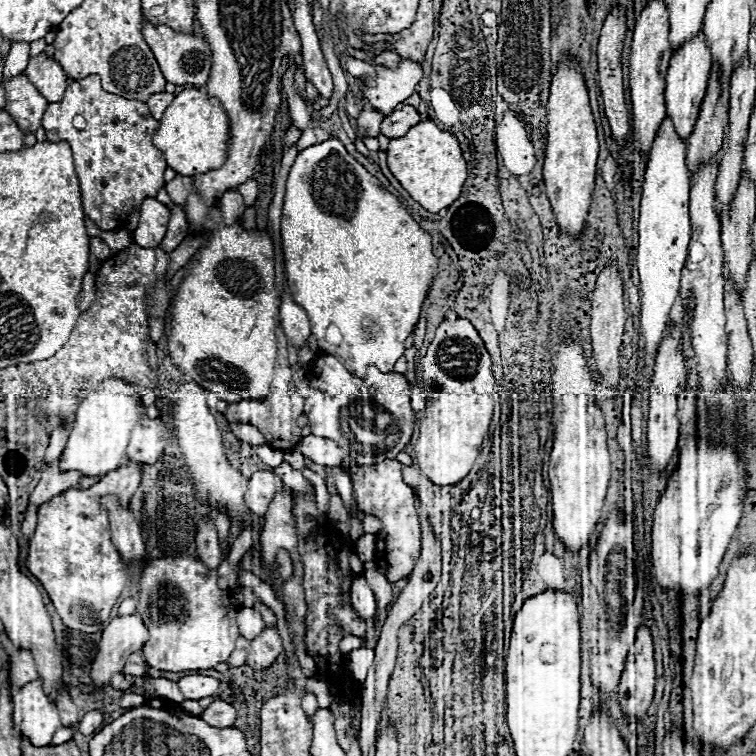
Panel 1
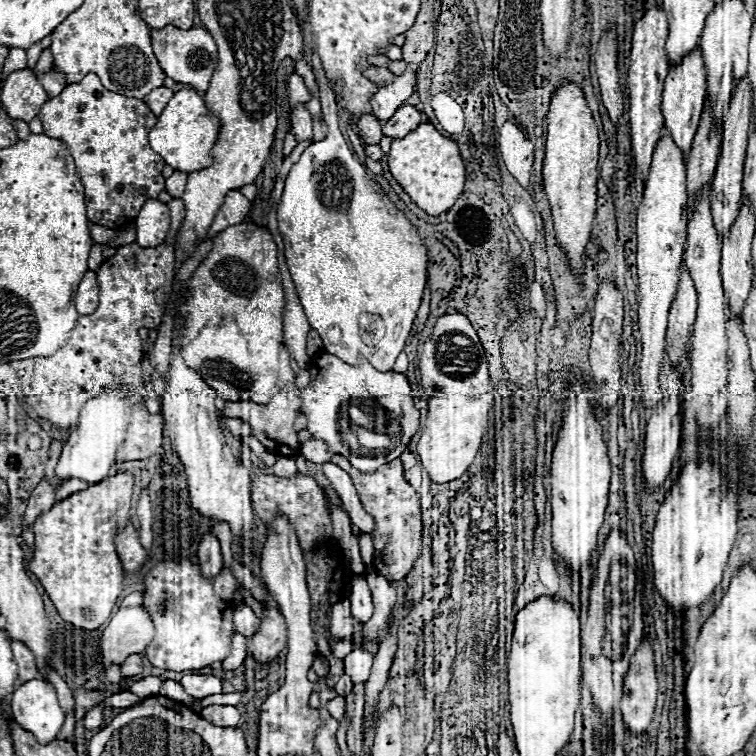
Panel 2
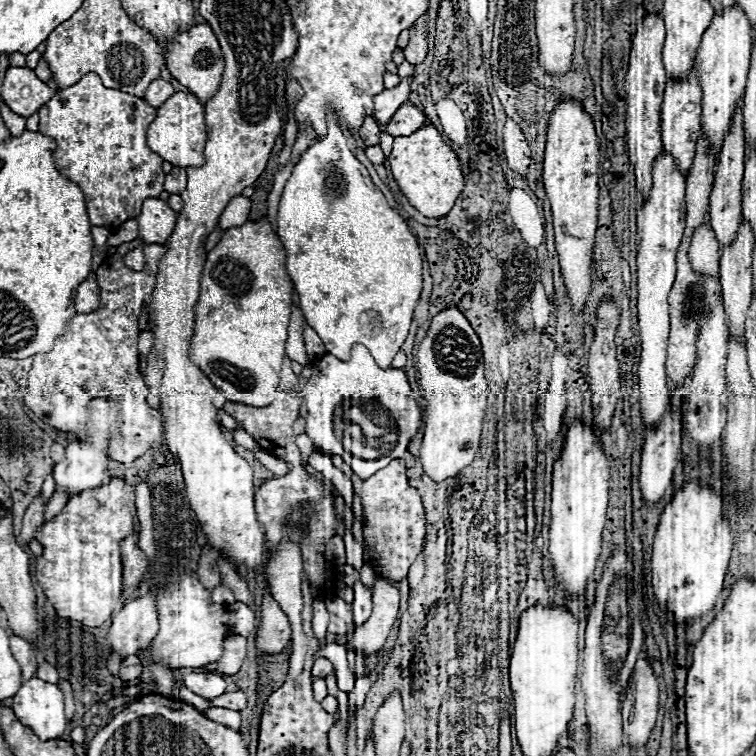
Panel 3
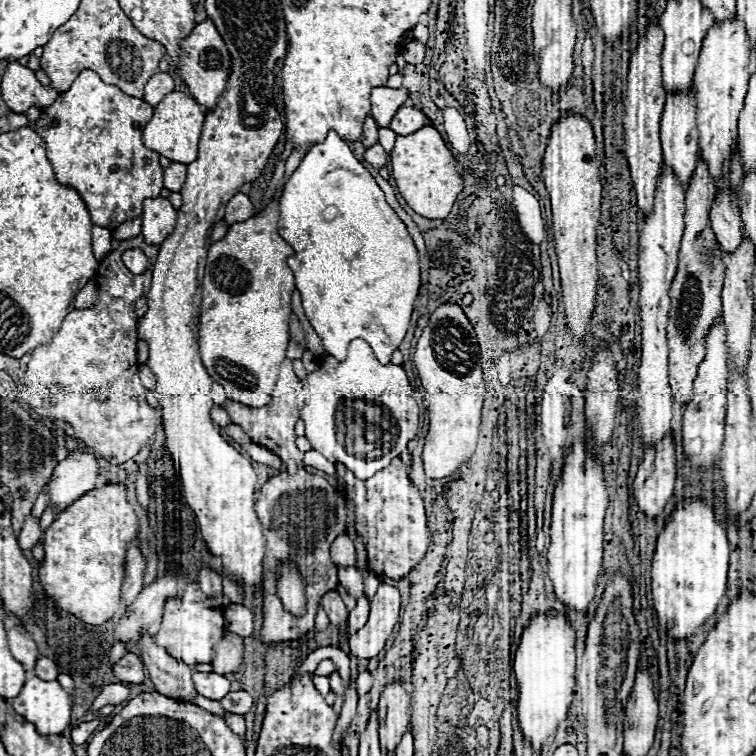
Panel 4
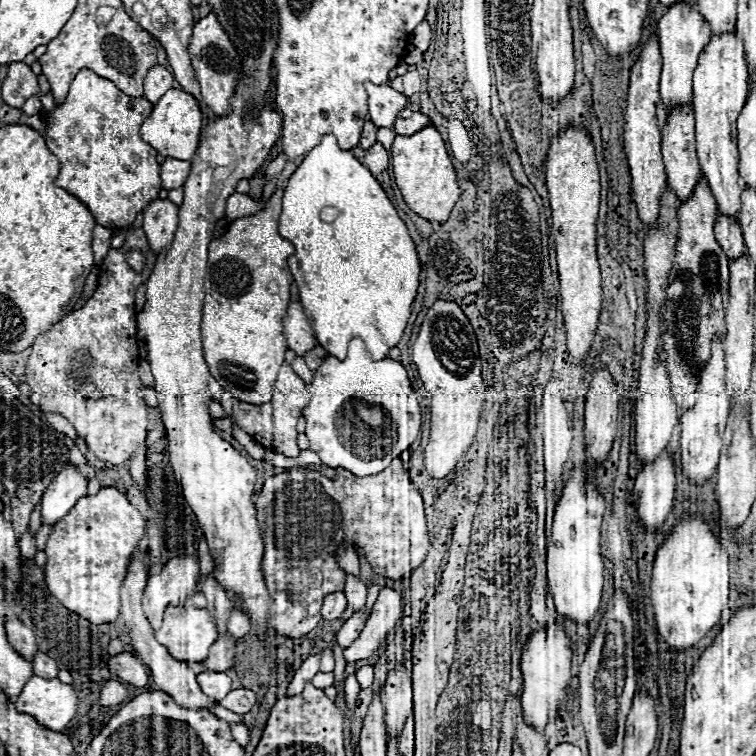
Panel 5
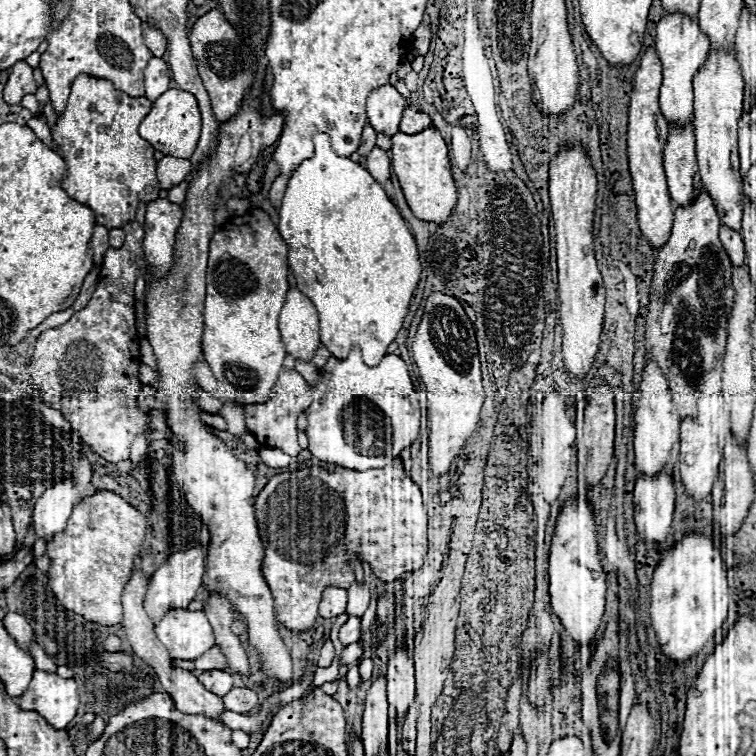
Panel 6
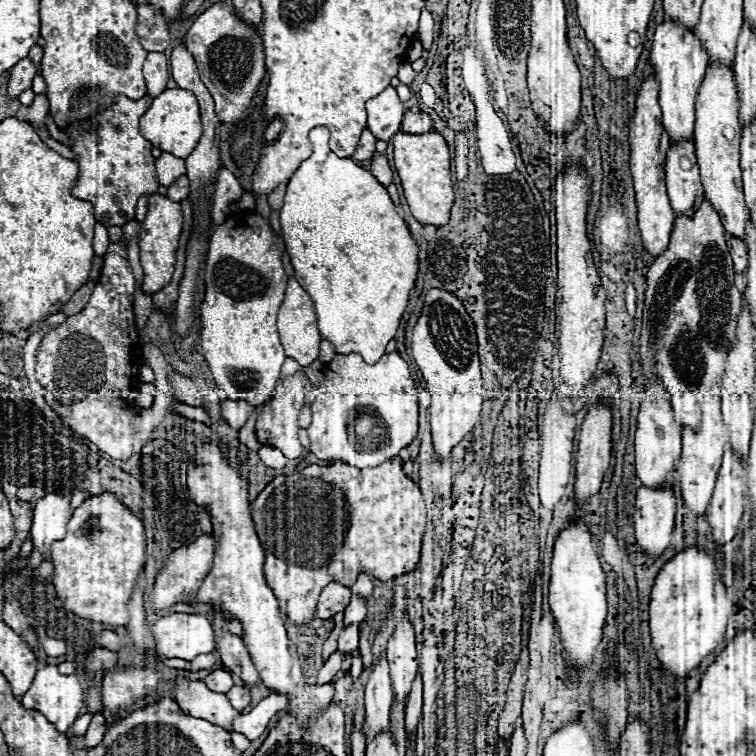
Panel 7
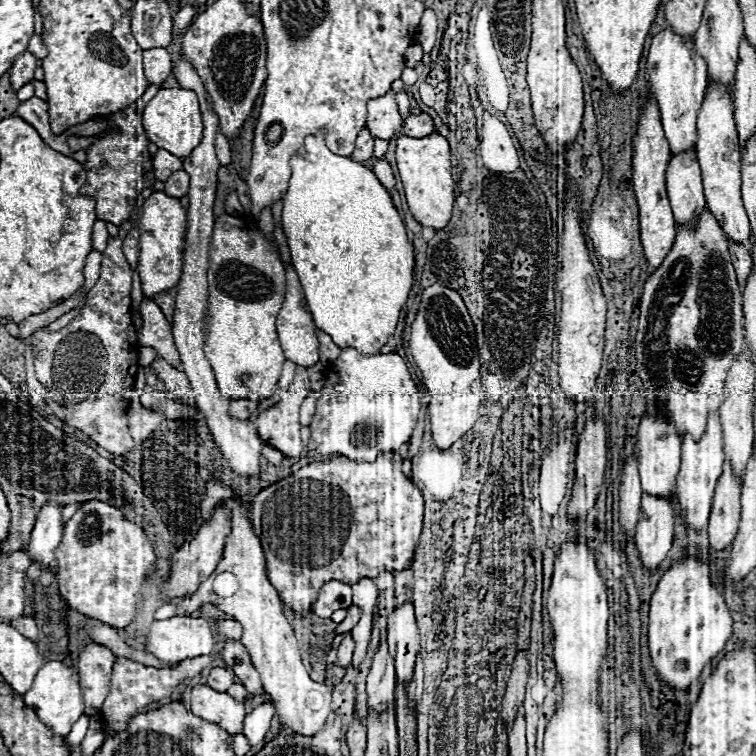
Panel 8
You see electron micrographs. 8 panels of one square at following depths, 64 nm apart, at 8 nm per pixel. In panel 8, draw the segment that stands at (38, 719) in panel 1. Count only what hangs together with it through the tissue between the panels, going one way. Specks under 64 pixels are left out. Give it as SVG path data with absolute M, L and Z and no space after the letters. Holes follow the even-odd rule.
M46 662L36 678L32 688L22 696L24 704L32 710L36 710L36 714L42 718L42 722L46 726L50 726L54 730L56 736L66 736L72 728L72 724L84 714L84 702L82 702L82 690L78 684L78 676L74 672L74 668L66 668L62 662Z

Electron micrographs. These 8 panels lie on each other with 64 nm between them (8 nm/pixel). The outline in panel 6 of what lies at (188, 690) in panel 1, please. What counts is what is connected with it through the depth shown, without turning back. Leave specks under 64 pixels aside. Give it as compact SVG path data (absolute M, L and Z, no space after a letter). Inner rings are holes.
M206 670L198 676L202 686L216 696L226 696L232 688L232 676L222 670Z

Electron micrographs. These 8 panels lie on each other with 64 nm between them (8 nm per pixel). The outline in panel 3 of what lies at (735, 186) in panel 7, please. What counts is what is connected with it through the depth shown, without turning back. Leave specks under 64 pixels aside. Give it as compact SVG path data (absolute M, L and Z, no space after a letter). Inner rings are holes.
M734 4L724 12L714 14L710 26L702 36L700 50L696 54L696 66L700 72L700 86L702 86L702 130L708 134L708 140L716 154L720 154L722 150L724 134L730 126L736 102L744 96L750 66L752 34L754 30L746 14L738 8L738 4Z

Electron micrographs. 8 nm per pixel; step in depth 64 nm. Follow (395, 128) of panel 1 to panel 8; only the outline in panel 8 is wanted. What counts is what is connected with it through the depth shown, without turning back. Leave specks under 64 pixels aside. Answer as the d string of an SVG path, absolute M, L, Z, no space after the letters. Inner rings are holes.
M410 114L404 118L404 126L402 126L402 132L406 136L412 136L412 138L422 138L422 136L430 136L434 134L434 124L432 124L432 118L428 114Z

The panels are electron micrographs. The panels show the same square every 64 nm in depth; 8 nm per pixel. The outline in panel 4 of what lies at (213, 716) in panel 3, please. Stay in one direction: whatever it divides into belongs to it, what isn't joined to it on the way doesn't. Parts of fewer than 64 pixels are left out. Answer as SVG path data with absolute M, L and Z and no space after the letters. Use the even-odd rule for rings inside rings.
M226 712L226 714L222 714L220 718L224 718L224 722L238 734L238 736L242 736L244 738L244 718L240 716L240 714L230 714L230 712Z

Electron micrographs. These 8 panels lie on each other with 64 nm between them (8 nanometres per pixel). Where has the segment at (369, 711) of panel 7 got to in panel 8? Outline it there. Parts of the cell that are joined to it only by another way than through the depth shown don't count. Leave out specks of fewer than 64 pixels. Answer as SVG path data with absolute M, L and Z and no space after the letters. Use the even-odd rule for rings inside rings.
M384 640L372 660L372 668L368 674L368 684L366 684L368 708L378 714L386 712L390 702L394 702L394 688L396 688L394 660L390 658L388 644Z

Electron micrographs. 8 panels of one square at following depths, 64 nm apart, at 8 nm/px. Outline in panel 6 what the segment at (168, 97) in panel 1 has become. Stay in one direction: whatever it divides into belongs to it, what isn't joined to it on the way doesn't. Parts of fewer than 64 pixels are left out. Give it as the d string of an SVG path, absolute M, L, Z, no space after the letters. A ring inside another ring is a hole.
M152 58L144 70L144 86L146 86L146 98L152 102L162 96L168 90L168 84L172 80L172 74L168 70L168 64L160 58Z

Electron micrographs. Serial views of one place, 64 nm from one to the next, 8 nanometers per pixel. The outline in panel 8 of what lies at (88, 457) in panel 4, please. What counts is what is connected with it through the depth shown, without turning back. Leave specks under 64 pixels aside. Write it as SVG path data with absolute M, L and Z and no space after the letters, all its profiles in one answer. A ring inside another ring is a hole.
M56 502L44 504L36 516L32 538L28 544L30 560L40 562L42 568L50 566L54 562L54 550L62 540L62 532L62 506Z

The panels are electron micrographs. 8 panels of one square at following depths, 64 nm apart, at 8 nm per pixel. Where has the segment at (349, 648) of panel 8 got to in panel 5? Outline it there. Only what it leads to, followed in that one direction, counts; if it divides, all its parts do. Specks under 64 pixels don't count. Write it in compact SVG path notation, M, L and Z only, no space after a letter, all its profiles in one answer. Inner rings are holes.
M366 608L354 612L354 614L344 622L344 626L342 626L340 632L338 632L338 644L340 644L342 648L350 646L350 642L352 642L354 638L358 638L358 634L362 632L364 622L366 622Z

